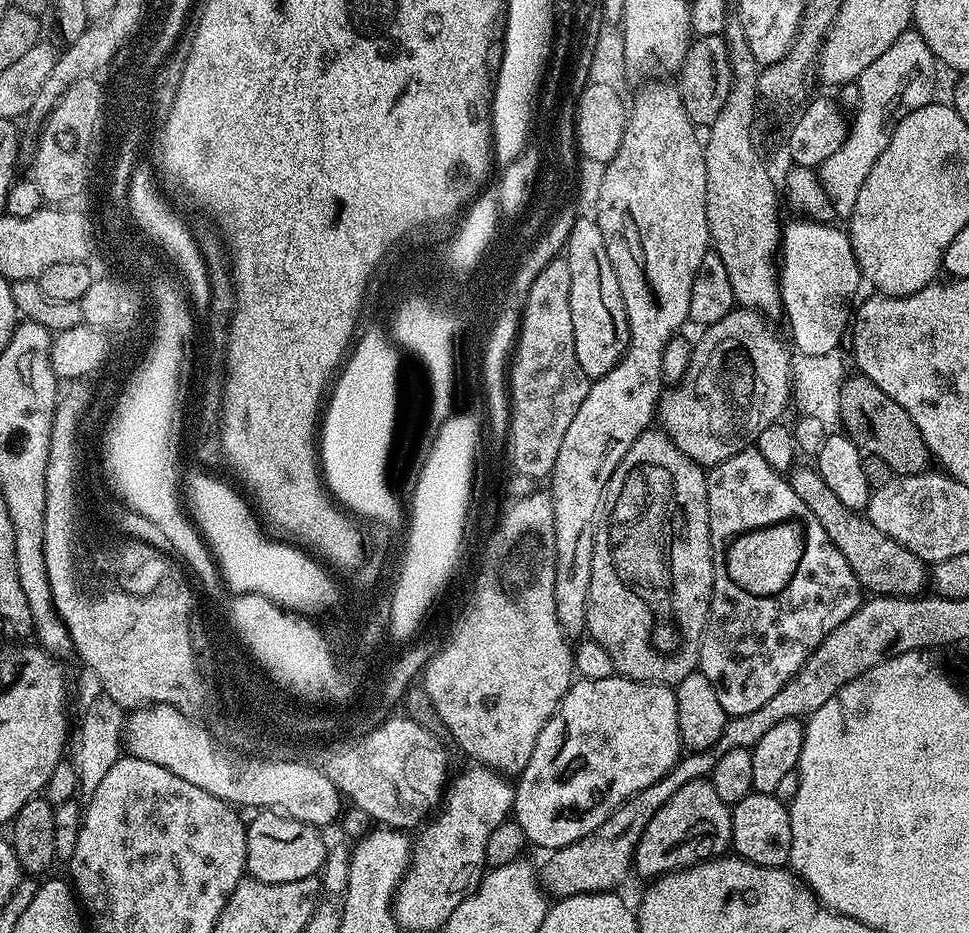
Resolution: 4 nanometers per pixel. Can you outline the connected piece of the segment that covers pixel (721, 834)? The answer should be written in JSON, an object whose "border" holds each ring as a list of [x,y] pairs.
{"border":[[[711,779],[686,782],[678,794],[650,818],[650,826],[642,834],[636,847],[635,875],[645,876],[651,882],[667,872],[680,872],[703,860],[714,860],[725,855],[732,843],[732,814],[729,805],[718,798]]]}

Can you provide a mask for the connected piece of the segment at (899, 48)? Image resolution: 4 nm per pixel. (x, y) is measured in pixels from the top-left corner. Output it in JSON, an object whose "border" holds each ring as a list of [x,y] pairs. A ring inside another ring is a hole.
{"border":[[[909,30],[894,41],[894,46],[890,46],[890,50],[886,50],[886,54],[878,58],[878,62],[870,62],[870,66],[862,70],[858,81],[856,117],[851,117],[848,137],[818,169],[820,181],[837,217],[851,216],[854,202],[858,202],[858,190],[862,190],[862,182],[866,182],[866,174],[870,174],[874,162],[882,158],[882,150],[886,150],[897,122],[933,99],[936,68],[938,69],[938,61],[920,33]]]}

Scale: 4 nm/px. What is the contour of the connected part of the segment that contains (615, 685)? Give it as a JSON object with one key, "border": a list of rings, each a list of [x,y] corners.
{"border":[[[619,674],[597,680],[577,679],[560,699],[556,712],[546,722],[534,754],[515,781],[514,819],[522,826],[528,844],[555,850],[570,846],[598,830],[610,814],[634,794],[654,786],[675,766],[682,755],[675,691],[667,684],[647,684]]]}

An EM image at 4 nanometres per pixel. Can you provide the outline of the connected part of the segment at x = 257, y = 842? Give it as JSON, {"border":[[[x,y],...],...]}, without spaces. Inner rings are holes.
{"border":[[[260,810],[253,816],[256,817],[246,824],[246,872],[251,879],[261,880],[263,884],[298,882],[316,876],[323,869],[324,859],[328,857],[328,844],[321,829],[275,810]]]}

